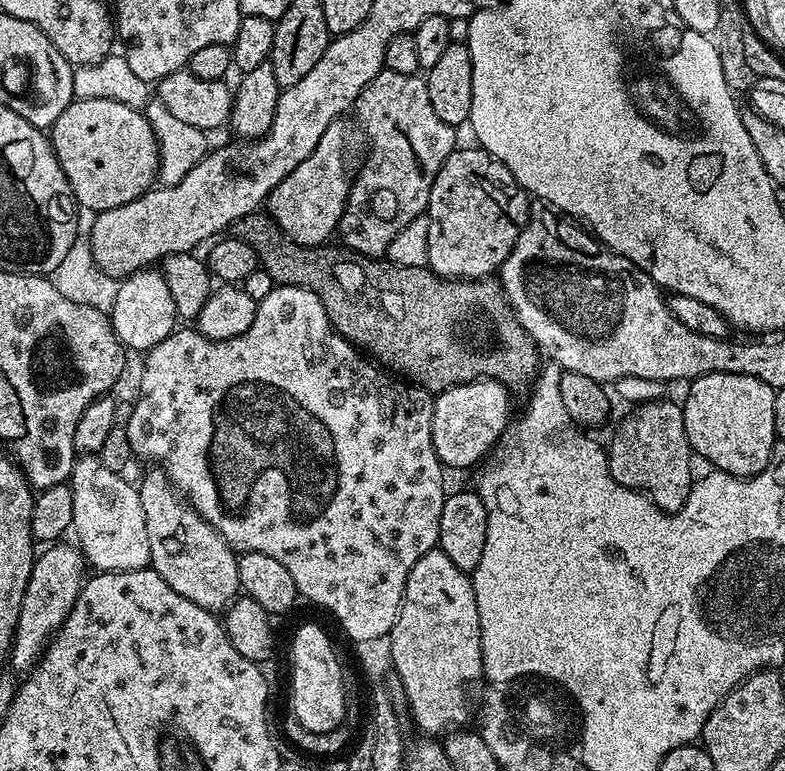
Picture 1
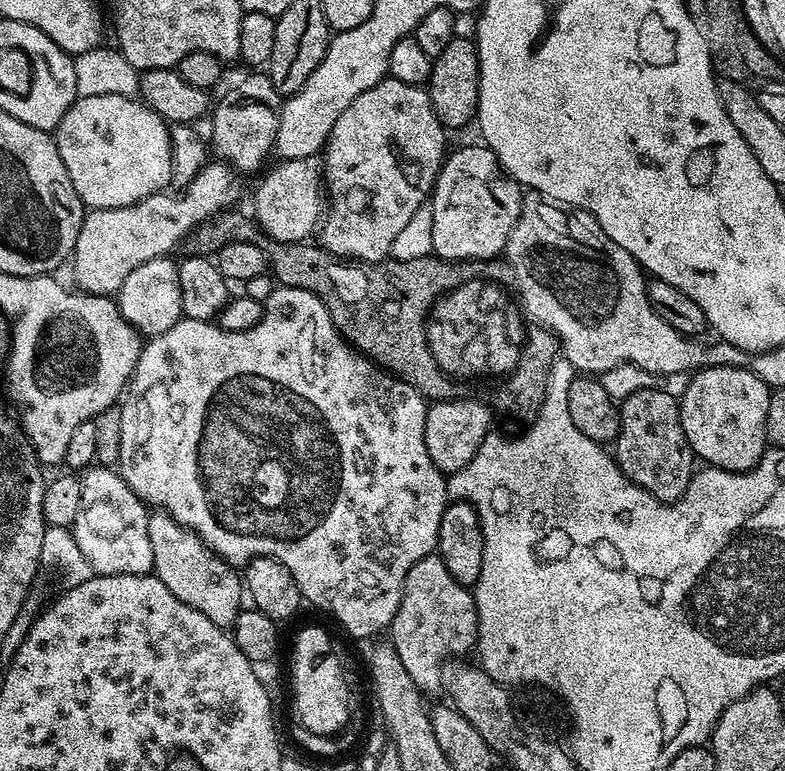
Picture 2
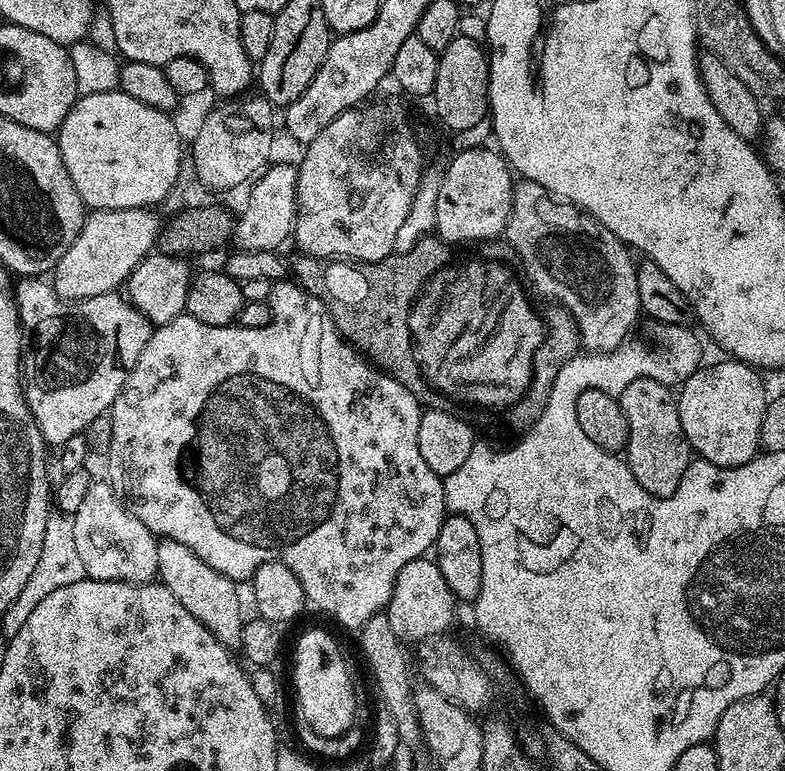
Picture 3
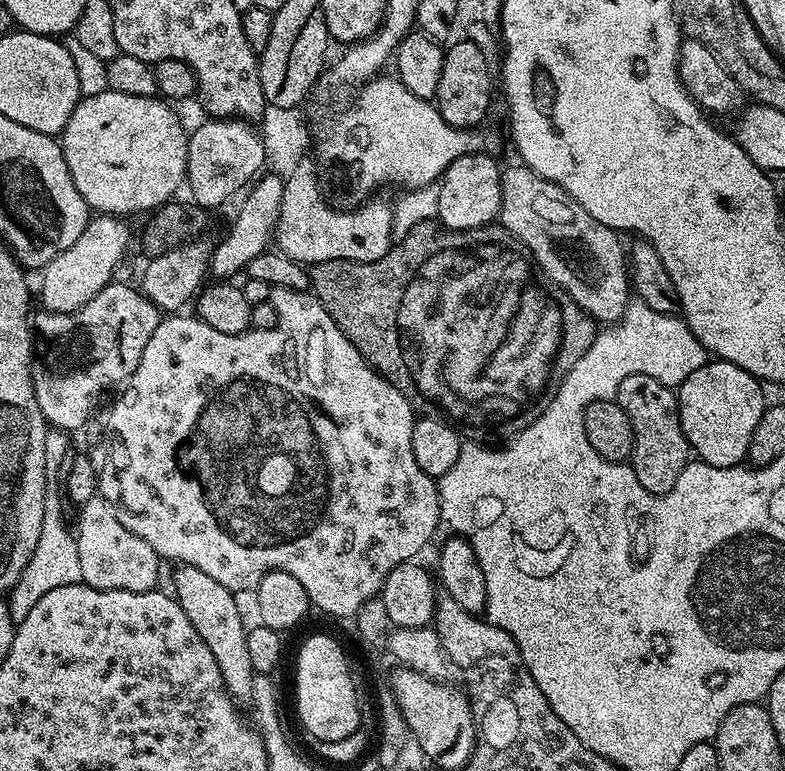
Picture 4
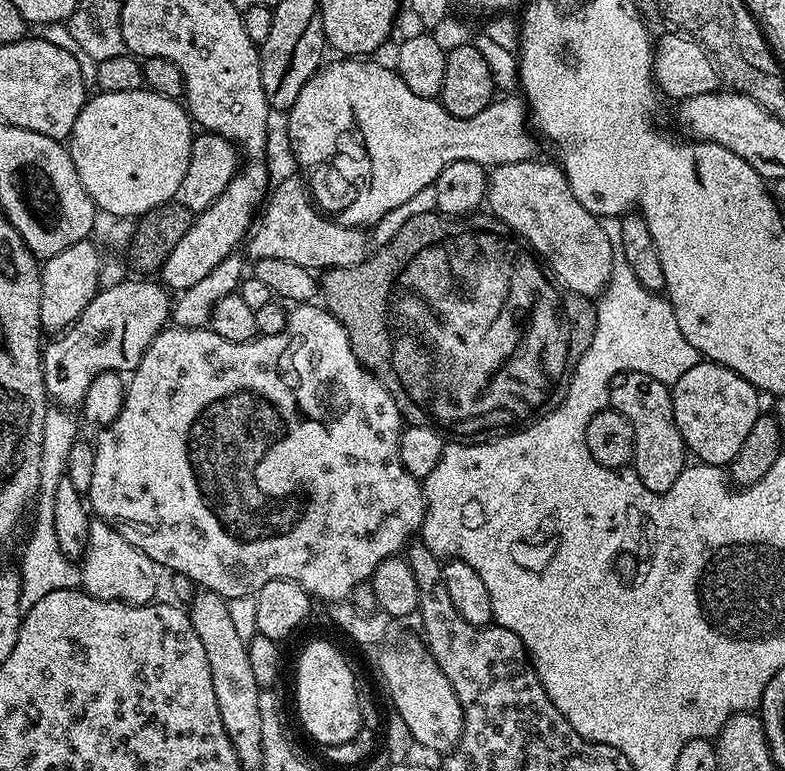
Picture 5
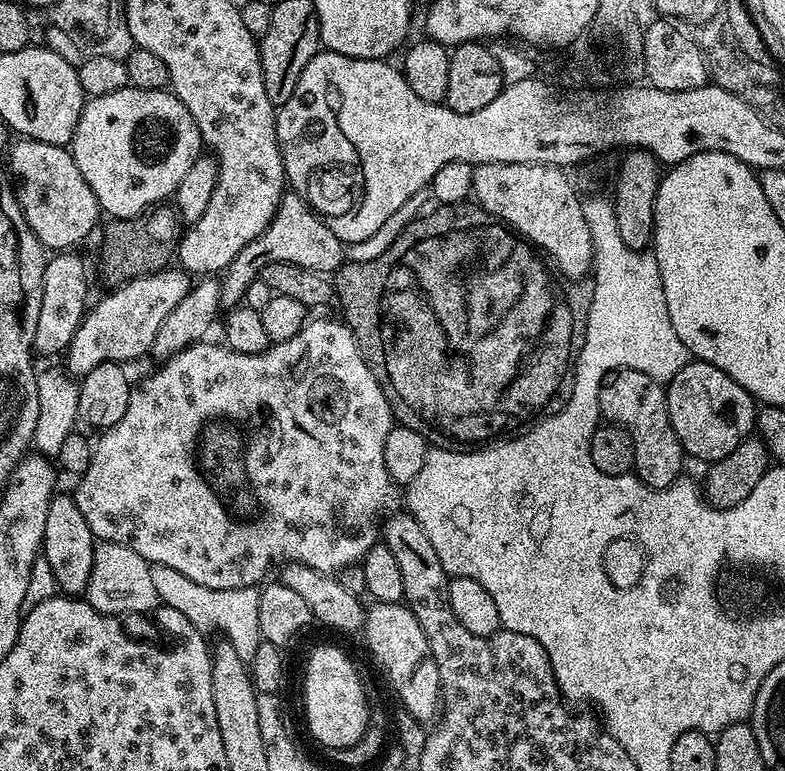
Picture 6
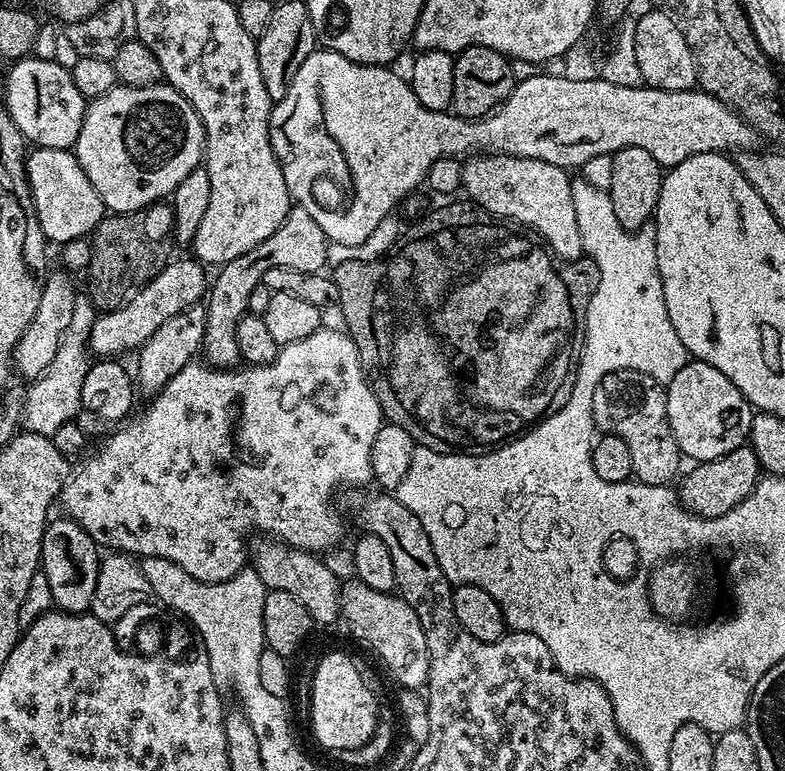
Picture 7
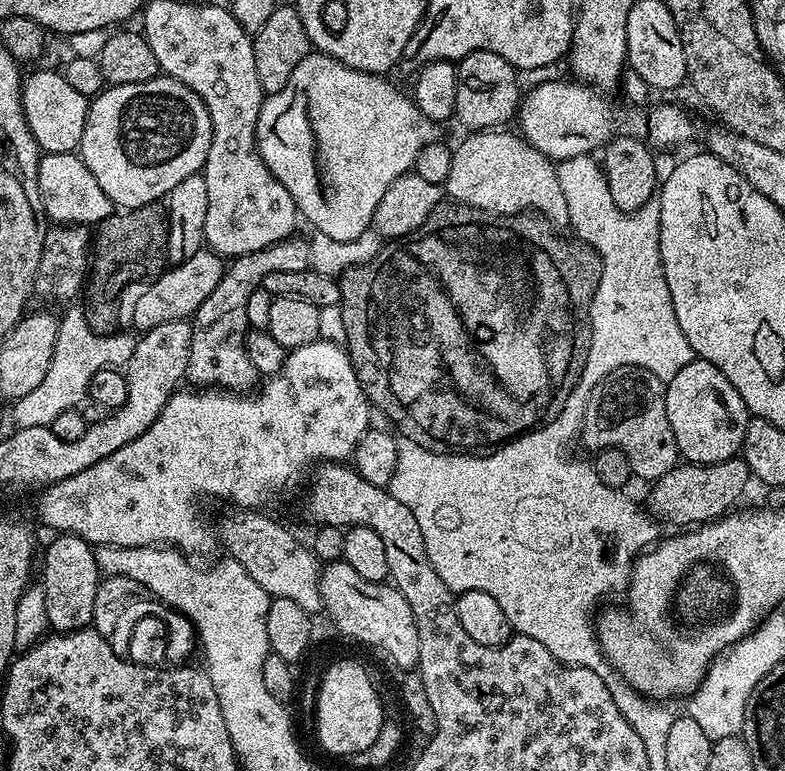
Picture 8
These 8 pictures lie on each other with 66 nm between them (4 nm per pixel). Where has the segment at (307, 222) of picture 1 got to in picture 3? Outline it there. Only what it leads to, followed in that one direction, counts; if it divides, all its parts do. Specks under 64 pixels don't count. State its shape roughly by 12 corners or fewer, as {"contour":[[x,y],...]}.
{"contour":[[297,165],[251,181],[234,220],[240,250],[277,251],[296,226]]}

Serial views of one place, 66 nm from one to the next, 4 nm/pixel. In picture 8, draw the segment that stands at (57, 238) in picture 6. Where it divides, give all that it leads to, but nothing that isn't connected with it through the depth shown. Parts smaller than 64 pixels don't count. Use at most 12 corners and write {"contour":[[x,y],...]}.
{"contour":[[76,152],[41,155],[38,190],[56,226],[95,226],[112,199]]}

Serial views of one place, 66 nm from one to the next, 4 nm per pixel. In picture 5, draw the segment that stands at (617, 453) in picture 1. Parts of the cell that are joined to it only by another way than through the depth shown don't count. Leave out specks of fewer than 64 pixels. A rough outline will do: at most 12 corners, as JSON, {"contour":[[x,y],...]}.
{"contour":[[621,372],[608,403],[630,418],[634,471],[646,490],[686,466],[669,385]]}

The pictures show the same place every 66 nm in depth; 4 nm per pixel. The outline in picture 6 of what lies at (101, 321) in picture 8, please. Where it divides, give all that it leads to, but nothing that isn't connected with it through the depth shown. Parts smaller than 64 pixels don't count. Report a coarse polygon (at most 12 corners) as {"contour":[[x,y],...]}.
{"contour":[[152,206],[111,221],[100,276],[127,284],[173,263],[179,212]]}

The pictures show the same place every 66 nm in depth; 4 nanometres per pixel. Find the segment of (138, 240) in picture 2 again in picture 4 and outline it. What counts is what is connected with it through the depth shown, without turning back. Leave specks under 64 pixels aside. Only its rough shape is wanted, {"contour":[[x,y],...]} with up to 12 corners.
{"contour":[[89,219],[42,270],[49,312],[77,312],[113,283],[132,232]]}

